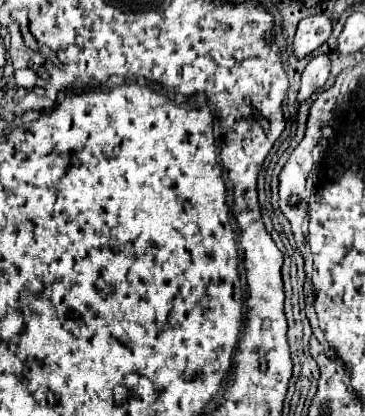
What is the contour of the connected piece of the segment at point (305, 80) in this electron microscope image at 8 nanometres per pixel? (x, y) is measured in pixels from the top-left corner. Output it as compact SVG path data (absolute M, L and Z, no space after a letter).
M318 54L314 56L308 66L302 72L302 86L298 92L298 102L308 100L318 88L324 86L324 82L330 76L330 58L328 54Z

